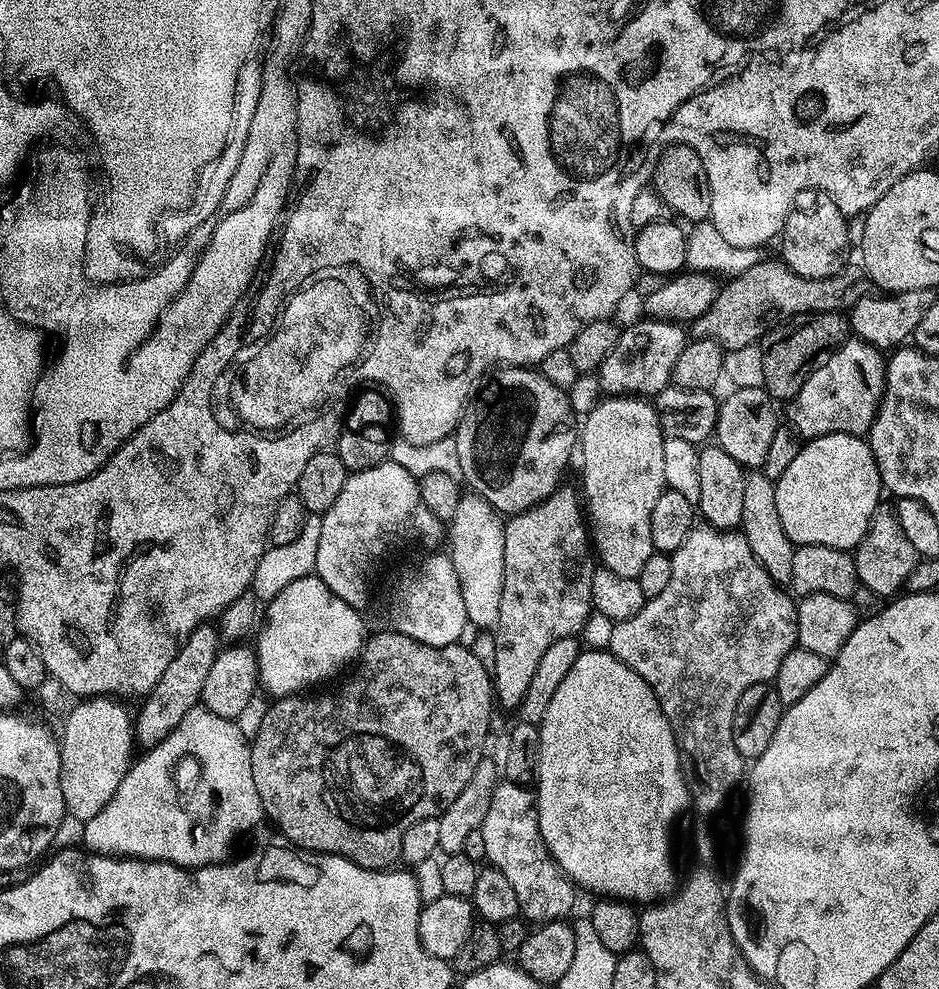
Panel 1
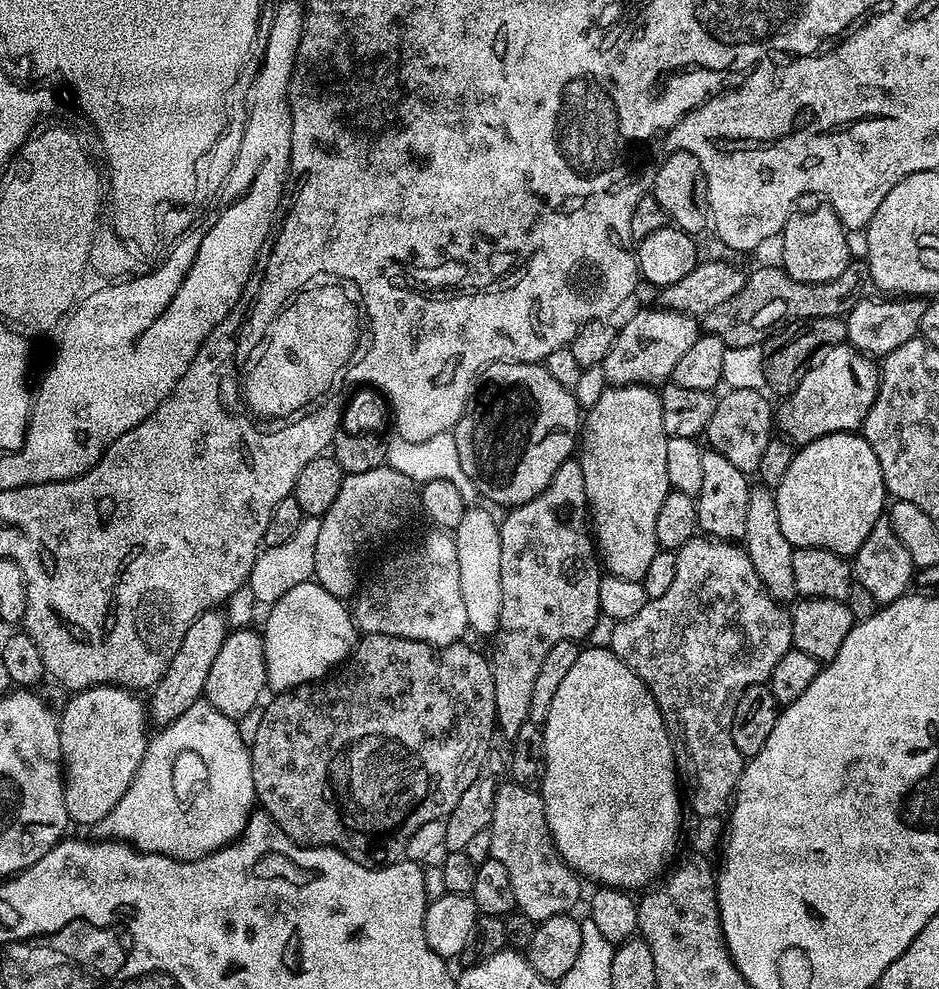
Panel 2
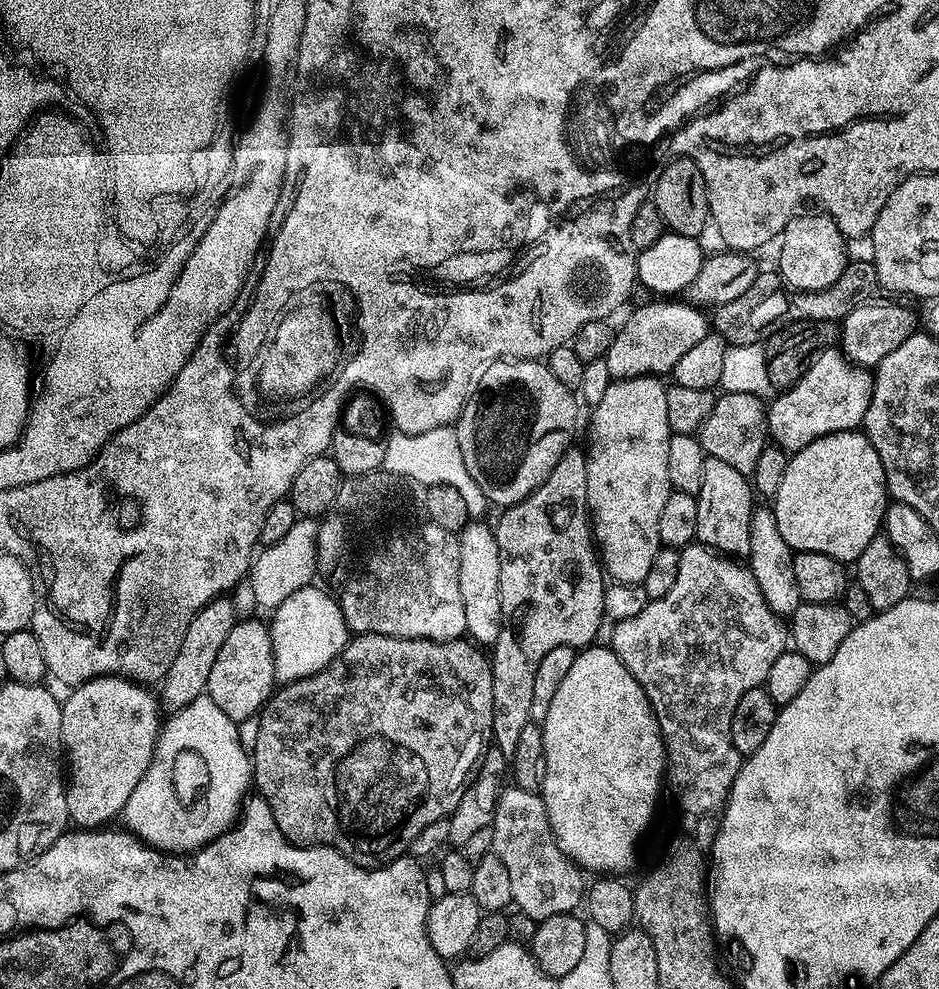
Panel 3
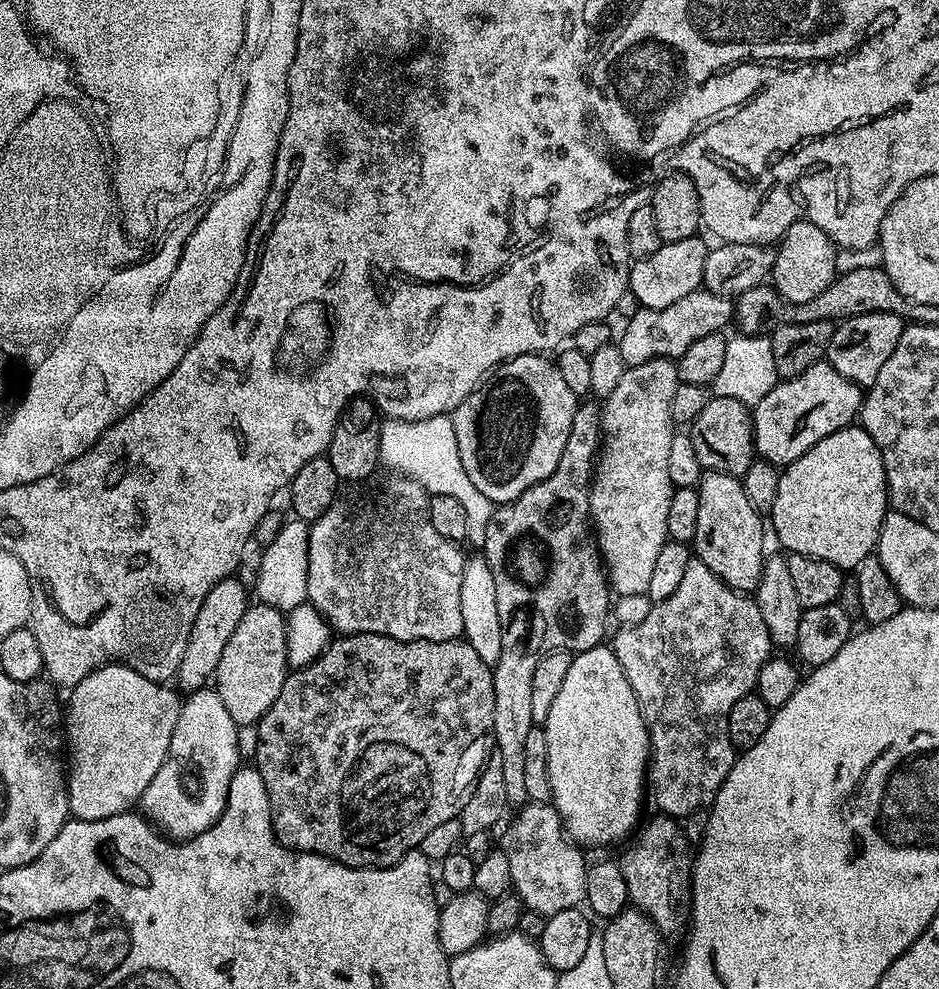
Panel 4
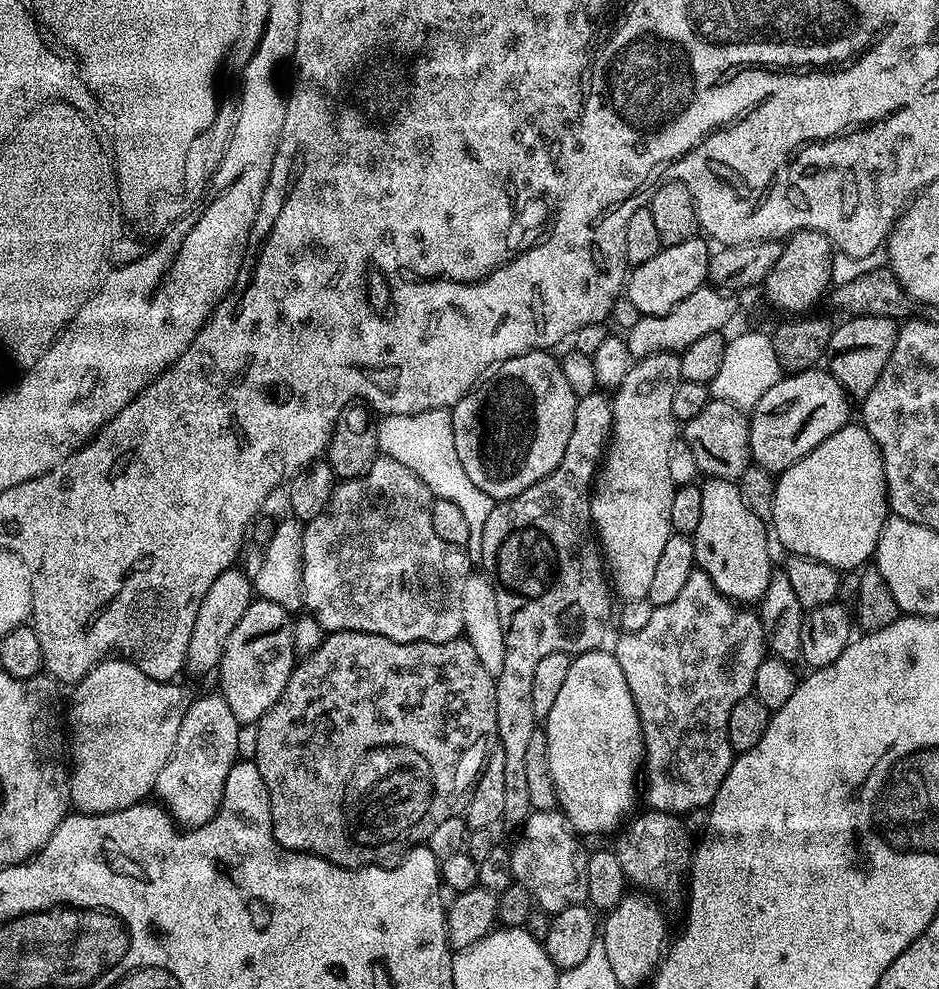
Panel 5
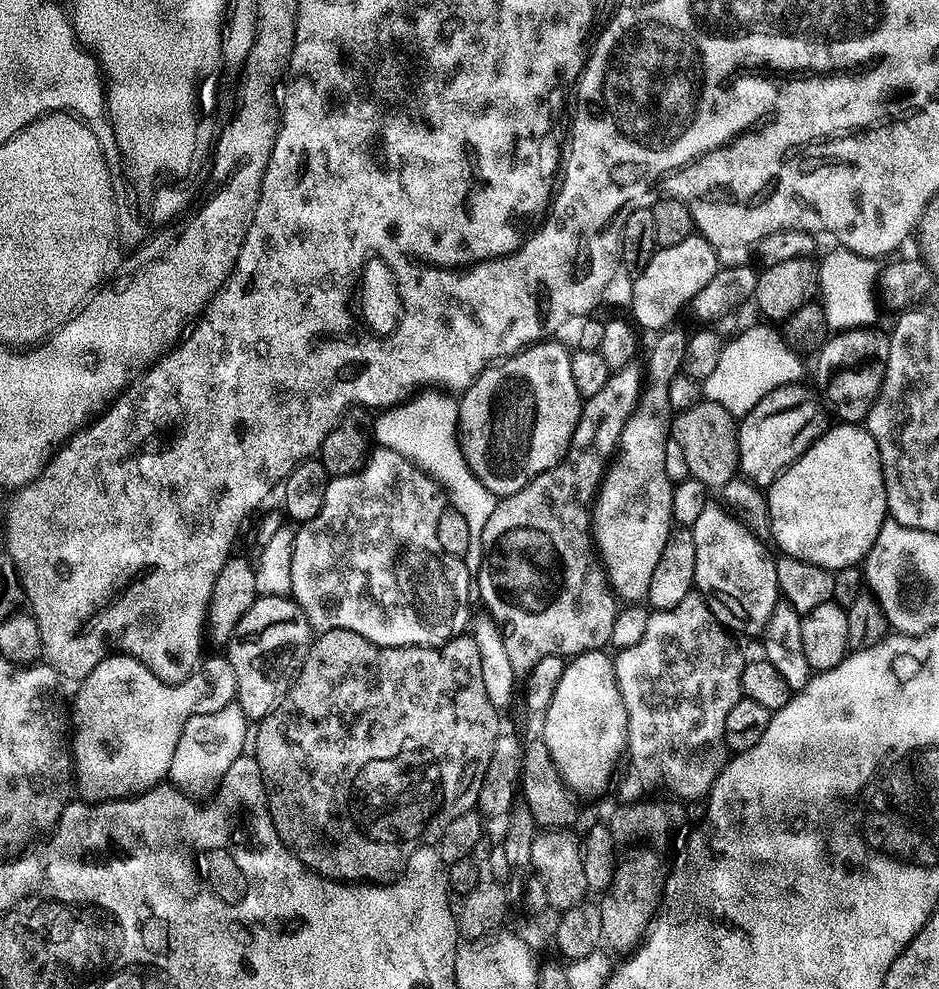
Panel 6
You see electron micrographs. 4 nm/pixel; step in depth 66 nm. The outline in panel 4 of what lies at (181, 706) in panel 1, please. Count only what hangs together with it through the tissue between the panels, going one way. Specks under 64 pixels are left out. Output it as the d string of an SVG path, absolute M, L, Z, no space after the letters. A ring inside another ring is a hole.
M235 575L227 576L218 582L218 586L214 586L214 590L210 590L210 594L206 594L206 598L202 598L202 607L194 618L194 626L190 626L190 638L186 638L186 650L182 653L182 662L178 662L174 677L181 693L201 691L207 685L204 683L207 680L209 683L210 678L215 677L222 649L226 642L230 642L230 634L234 634L238 622L242 622L242 614L250 607L248 592L244 589L243 582L236 579Z

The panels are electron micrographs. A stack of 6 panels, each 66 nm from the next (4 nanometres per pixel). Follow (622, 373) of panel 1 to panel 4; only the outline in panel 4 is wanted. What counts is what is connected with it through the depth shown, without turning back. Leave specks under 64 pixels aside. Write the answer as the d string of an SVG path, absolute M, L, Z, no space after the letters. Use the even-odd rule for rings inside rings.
M697 290L686 294L686 298L678 298L674 306L641 308L623 325L624 333L621 336L619 333L618 347L625 365L628 366L651 360L678 358L692 343L698 342L698 338L706 338L706 334L724 332L727 324L731 325L733 320L734 304L729 297L707 290Z

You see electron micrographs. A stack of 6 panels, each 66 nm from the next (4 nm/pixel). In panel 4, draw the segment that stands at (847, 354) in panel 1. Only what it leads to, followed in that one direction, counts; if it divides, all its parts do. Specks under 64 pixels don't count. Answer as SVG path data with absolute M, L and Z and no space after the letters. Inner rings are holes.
M827 362L810 366L797 376L781 379L776 388L751 409L757 457L777 466L793 464L806 450L822 442L822 438L849 427L857 419L861 403L860 387L842 378L842 374Z

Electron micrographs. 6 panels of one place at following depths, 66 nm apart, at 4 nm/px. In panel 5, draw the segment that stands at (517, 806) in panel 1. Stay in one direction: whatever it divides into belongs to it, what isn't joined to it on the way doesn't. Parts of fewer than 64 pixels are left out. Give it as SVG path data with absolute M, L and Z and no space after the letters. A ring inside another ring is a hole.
M533 812L524 827L519 829L518 836L520 841L510 850L512 874L515 883L530 890L541 913L555 914L587 901L586 866L589 849L580 845L581 837L568 823L563 812Z

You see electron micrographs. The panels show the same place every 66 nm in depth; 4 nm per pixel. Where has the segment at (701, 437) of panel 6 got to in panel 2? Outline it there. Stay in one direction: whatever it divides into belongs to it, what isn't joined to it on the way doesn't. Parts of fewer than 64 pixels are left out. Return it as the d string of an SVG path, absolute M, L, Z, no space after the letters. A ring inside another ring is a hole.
M728 390L723 393L716 401L716 409L708 423L706 433L707 447L713 452L722 454L738 470L746 474L755 474L758 470L758 462L762 462L762 453L765 452L766 446L774 438L774 404L767 400L767 395L758 390Z

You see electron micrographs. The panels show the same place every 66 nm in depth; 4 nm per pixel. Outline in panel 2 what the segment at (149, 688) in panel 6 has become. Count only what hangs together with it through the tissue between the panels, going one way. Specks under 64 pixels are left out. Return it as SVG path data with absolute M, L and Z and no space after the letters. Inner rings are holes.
M114 684L77 692L59 713L60 758L64 770L66 814L73 825L100 823L126 794L148 749L150 717L139 695Z

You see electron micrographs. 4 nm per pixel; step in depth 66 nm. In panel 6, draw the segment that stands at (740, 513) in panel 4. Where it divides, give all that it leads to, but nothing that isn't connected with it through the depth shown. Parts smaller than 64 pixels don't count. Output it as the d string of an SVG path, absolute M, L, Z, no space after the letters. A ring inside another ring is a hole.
M709 502L698 522L690 527L696 555L695 591L708 601L716 620L726 628L748 636L763 633L774 606L781 599L776 556L768 553L765 541L732 515L723 503Z

